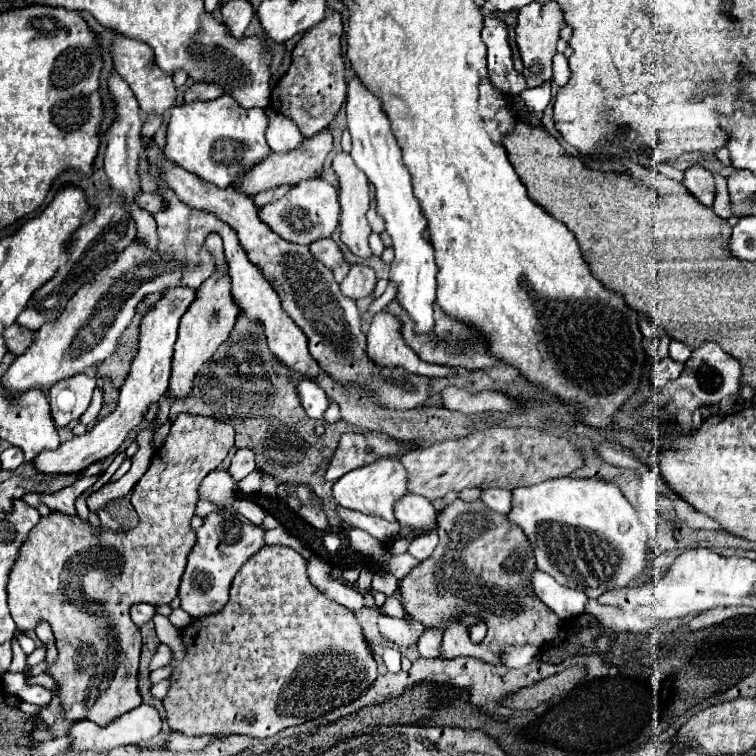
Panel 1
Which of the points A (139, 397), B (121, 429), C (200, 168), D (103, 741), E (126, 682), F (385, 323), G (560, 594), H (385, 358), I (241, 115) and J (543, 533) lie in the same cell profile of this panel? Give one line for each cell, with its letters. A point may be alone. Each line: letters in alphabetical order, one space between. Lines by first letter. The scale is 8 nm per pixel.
A B
C I
D
E
F H
G
J

